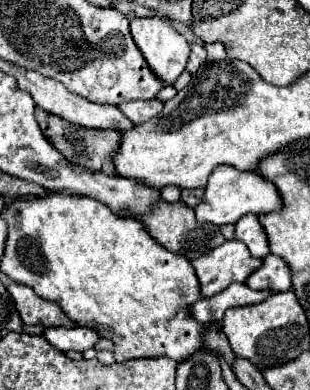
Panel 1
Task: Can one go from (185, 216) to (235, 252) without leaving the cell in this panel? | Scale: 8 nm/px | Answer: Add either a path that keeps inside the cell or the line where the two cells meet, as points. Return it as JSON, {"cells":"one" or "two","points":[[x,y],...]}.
{"cells":"two","points":[[190,260],[213,251],[213,249],[223,245],[226,240]]}

